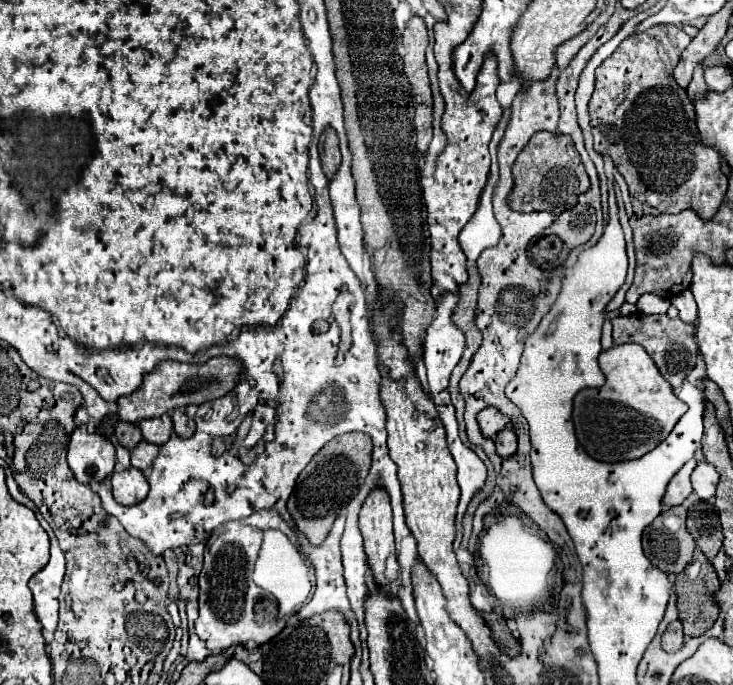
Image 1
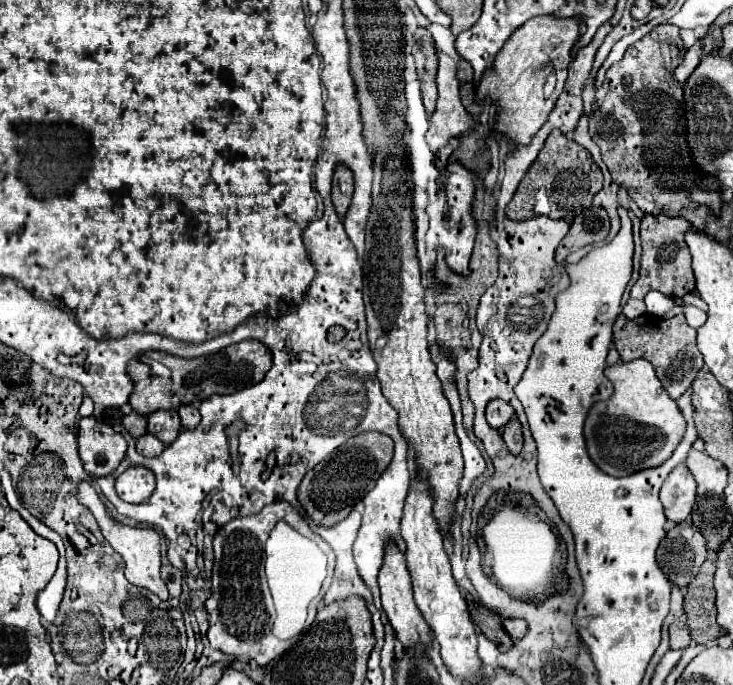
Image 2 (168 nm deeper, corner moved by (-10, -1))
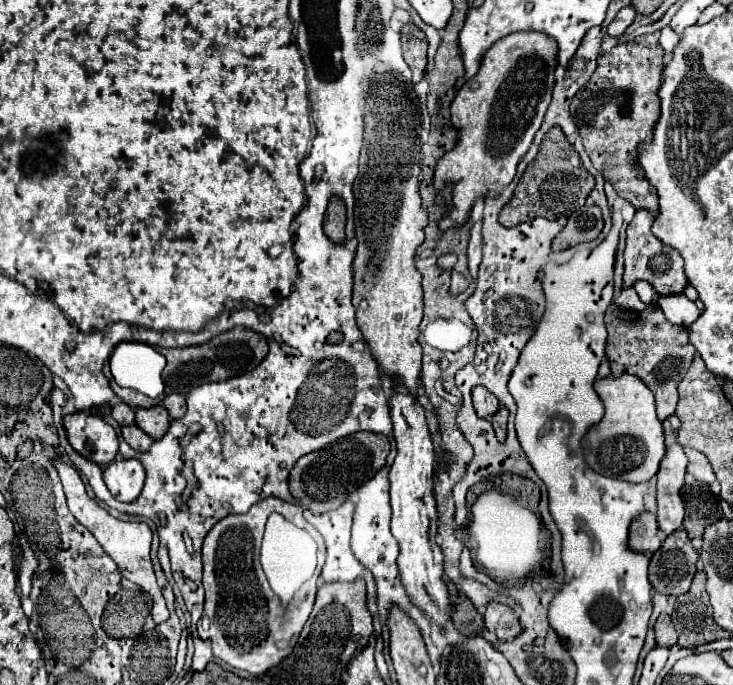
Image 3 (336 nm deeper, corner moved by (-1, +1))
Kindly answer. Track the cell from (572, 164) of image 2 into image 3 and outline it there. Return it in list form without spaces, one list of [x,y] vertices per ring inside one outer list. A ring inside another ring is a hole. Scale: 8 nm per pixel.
[[[551,128],[541,146],[537,158],[529,164],[529,168],[523,172],[513,198],[503,206],[499,212],[499,222],[503,226],[517,226],[521,222],[529,222],[531,216],[529,212],[533,210],[535,216],[543,216],[547,220],[557,220],[559,216],[565,216],[577,208],[581,208],[589,196],[589,192],[595,186],[595,178],[583,168],[579,154],[575,148],[569,144],[561,128]]]

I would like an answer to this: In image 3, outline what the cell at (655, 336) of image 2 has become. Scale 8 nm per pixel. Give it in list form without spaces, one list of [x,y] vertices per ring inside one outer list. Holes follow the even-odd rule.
[[[617,306],[607,308],[605,326],[609,332],[605,352],[611,364],[611,376],[621,376],[623,372],[639,376],[655,394],[659,420],[669,418],[677,406],[677,384],[687,374],[695,356],[695,348],[689,344],[687,330],[671,324],[661,310],[627,312]]]

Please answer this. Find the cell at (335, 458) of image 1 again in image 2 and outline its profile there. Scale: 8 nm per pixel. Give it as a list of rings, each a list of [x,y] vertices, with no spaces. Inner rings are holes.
[[[362,432],[328,454],[314,466],[298,486],[298,500],[314,524],[334,526],[344,520],[356,502],[368,494],[378,476],[388,468],[394,454],[392,440],[382,432]]]

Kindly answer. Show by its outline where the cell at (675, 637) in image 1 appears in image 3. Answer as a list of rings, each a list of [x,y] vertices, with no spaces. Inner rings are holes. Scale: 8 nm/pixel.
[[[661,614],[655,622],[655,640],[657,640],[657,646],[677,644],[677,632],[675,632],[671,618],[667,614]]]

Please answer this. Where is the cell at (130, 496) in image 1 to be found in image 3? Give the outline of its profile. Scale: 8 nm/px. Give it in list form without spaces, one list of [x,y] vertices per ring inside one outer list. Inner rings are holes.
[[[121,460],[121,462],[111,462],[105,472],[103,472],[105,484],[109,492],[119,500],[119,502],[133,502],[145,482],[145,468],[137,460]]]

